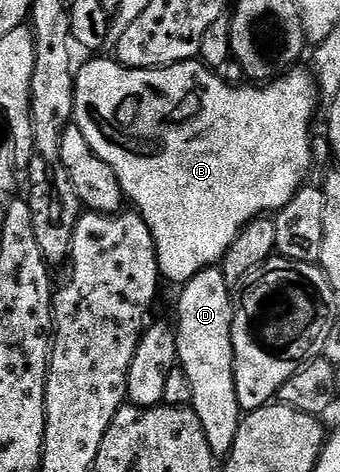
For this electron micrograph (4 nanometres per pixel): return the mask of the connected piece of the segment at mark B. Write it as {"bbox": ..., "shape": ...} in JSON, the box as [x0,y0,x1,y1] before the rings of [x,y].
{"bbox":[73,57,321,285],"shape":[[[91,57],[80,71],[78,68],[74,72],[73,122],[77,125],[77,129],[81,129],[85,141],[89,141],[89,149],[93,149],[93,153],[97,153],[97,157],[101,157],[101,161],[105,161],[105,165],[109,165],[109,169],[117,173],[117,181],[121,181],[121,189],[130,206],[138,211],[145,225],[149,225],[149,233],[155,242],[159,274],[166,282],[168,279],[171,283],[182,285],[197,277],[197,273],[201,273],[206,267],[216,266],[229,249],[229,245],[233,245],[233,241],[242,233],[244,225],[268,213],[279,212],[282,207],[289,205],[289,201],[293,201],[296,193],[308,182],[307,174],[311,171],[311,118],[315,115],[315,106],[319,101],[321,102],[316,77],[310,70],[292,69],[262,85],[232,85],[198,58],[187,59],[184,63],[174,63],[168,67],[136,71],[114,58],[97,58],[101,57]]]}

